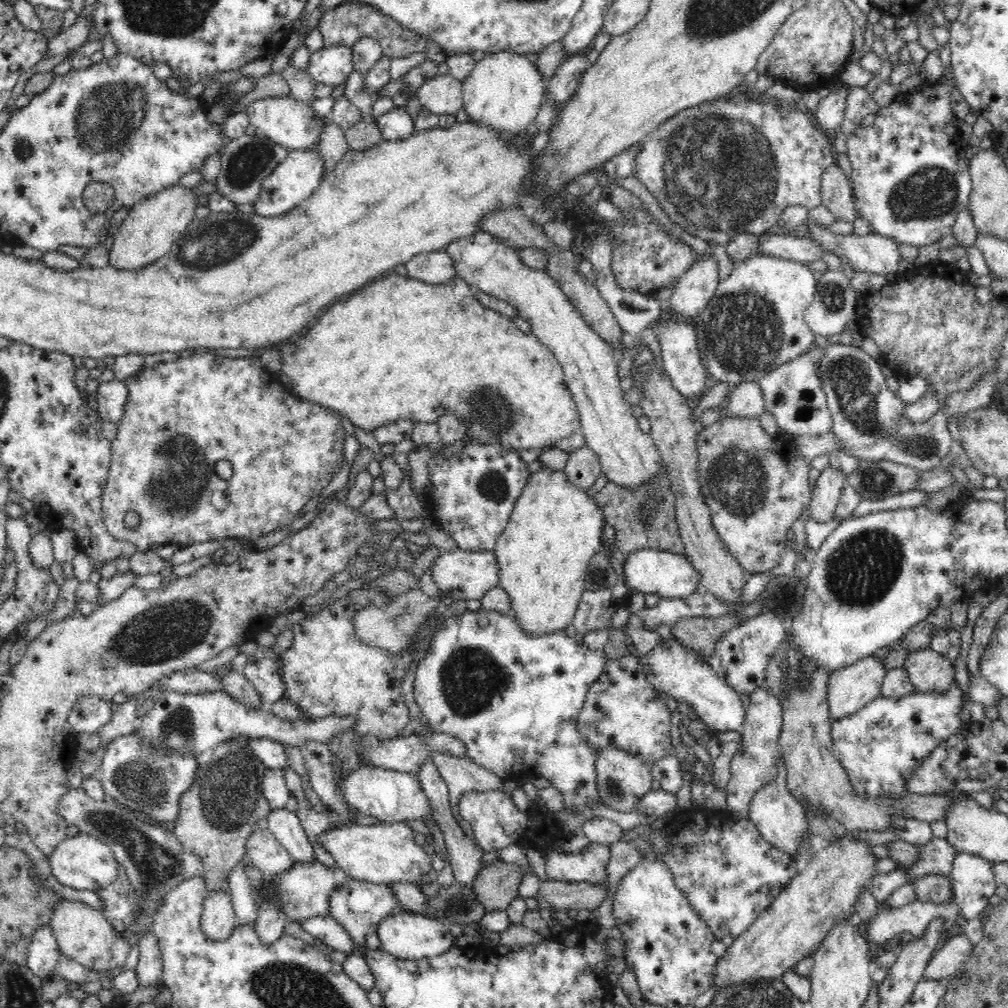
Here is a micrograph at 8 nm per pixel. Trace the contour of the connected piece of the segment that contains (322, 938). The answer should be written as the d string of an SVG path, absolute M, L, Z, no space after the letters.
M332 916L307 918L300 921L300 926L316 938L325 950L345 952L347 956L353 954L352 937L348 931Z

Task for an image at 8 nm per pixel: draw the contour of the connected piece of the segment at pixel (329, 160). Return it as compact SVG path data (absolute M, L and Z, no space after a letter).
M327 120L326 126L318 138L317 148L319 148L326 172L331 171L350 150L344 131L332 120Z

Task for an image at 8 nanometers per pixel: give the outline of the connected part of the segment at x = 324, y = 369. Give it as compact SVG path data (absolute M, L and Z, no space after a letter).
M390 272L389 274L385 274L381 278L374 280L372 283L368 283L365 286L362 286L359 290L356 290L348 300L345 302L336 301L333 305L330 305L326 308L320 315L316 318L315 322L313 322L310 327L304 331L302 336L297 336L296 340L292 340L292 342L286 342L284 346L282 346L279 350L281 353L281 358L283 361L282 370L278 372L280 374L280 380L282 385L286 387L288 392L296 395L298 398L314 402L319 404L320 406L328 407L336 411L337 414L340 414L344 417L348 417L352 422L352 425L362 429L366 433L374 432L375 428L380 428L382 426L386 426L388 424L392 424L394 422L400 421L401 419L407 419L410 421L419 421L419 422L428 422L428 423L438 423L439 419L446 414L450 414L454 417L458 417L458 419L464 419L466 427L468 427L468 434L470 435L470 442L482 442L482 443L494 443L494 442L502 442L503 446L507 446L507 448L513 448L514 450L520 451L525 448L528 450L529 448L538 448L538 447L551 447L553 450L556 447L556 442L560 442L562 438L568 438L570 434L574 434L578 429L581 428L580 416L577 410L577 404L573 399L571 390L567 387L565 381L565 374L562 366L557 362L554 357L554 354L544 345L540 343L540 340L536 335L526 332L522 332L516 324L514 324L513 320L510 318L506 318L504 315L495 312L494 310L488 309L486 306L483 306L480 301L476 299L476 296L472 294L472 290L469 288L469 284L466 283L460 275L456 275L454 280L450 280L448 283L426 283L422 280L415 280L411 277L401 276L395 272Z

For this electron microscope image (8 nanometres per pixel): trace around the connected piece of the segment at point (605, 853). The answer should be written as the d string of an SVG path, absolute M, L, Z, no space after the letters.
M592 843L579 852L552 850L544 854L547 878L557 881L579 883L604 883L608 885L606 864L610 860L610 847Z

